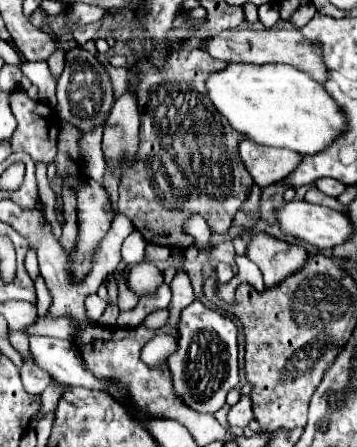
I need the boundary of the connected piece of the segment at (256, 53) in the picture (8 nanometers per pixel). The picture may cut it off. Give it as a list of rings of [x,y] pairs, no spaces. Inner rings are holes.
[[[233,28],[233,30],[223,30],[219,36],[209,38],[201,46],[205,52],[209,52],[213,58],[223,60],[223,62],[253,62],[253,64],[267,64],[267,62],[283,62],[299,68],[301,72],[309,74],[317,82],[327,80],[327,70],[321,58],[321,50],[317,46],[309,44],[299,30],[291,28],[263,28],[263,30],[253,30],[253,28]]]

